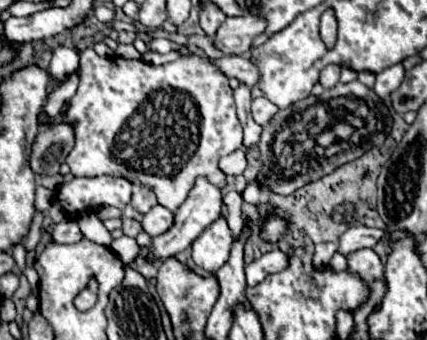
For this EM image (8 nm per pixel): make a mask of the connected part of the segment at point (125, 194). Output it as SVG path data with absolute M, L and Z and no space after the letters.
M73 177L57 189L57 201L67 215L77 217L79 213L97 211L105 205L123 209L131 201L131 189L133 185L121 177Z

